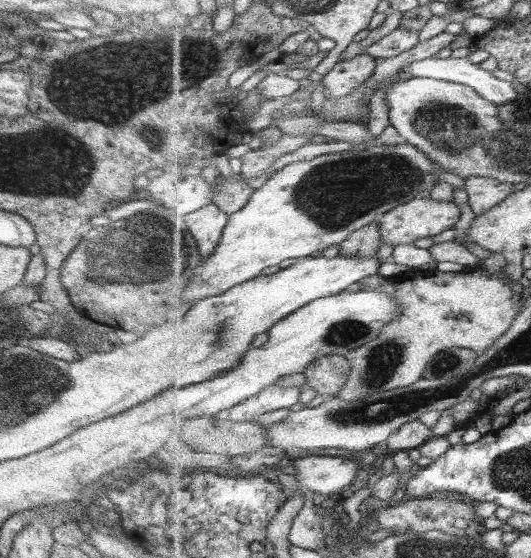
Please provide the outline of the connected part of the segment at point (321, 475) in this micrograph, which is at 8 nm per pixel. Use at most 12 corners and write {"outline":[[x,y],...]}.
{"outline":[[311,455],[293,459],[299,488],[343,494],[359,459]]}

